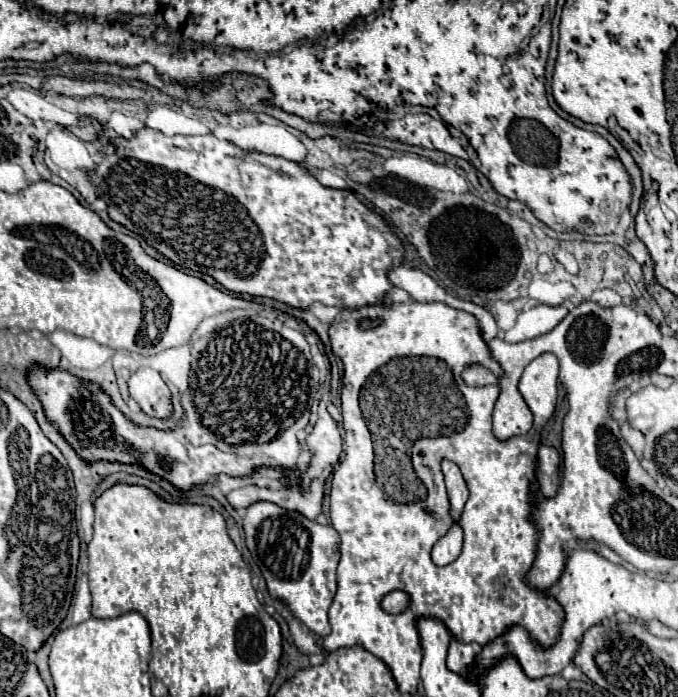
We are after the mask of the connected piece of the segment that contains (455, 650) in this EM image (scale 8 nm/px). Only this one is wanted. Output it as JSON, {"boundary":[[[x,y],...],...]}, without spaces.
{"boundary":[[[451,639],[447,667],[451,671],[465,671],[465,667],[469,667],[469,663],[473,663],[473,659],[477,657],[479,651],[481,651],[481,645],[477,645],[477,643],[461,643],[457,639]]]}

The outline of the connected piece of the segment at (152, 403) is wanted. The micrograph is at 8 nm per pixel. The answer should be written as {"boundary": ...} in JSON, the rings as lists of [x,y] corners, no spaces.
{"boundary":[[[137,369],[129,379],[129,393],[151,417],[167,417],[171,413],[169,387],[153,369]]]}

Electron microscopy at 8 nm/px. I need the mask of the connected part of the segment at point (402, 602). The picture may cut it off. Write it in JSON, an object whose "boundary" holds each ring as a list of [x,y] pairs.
{"boundary":[[[391,591],[383,597],[381,607],[387,613],[403,613],[409,607],[409,601],[411,601],[411,597],[407,591]]]}

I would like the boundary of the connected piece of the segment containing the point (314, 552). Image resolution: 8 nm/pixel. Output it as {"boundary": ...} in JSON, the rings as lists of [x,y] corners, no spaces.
{"boundary":[[[267,501],[253,503],[247,509],[247,515],[243,517],[243,529],[245,529],[247,547],[251,551],[255,565],[261,569],[261,575],[267,583],[269,595],[273,599],[281,599],[283,603],[287,603],[289,611],[293,611],[293,615],[301,623],[305,623],[313,633],[317,633],[319,637],[327,637],[331,633],[327,613],[329,613],[329,607],[331,607],[335,591],[337,591],[337,575],[335,575],[337,559],[339,559],[337,531],[333,531],[331,525],[319,525],[315,521],[305,519],[301,513],[287,511],[275,503],[267,503]]]}

